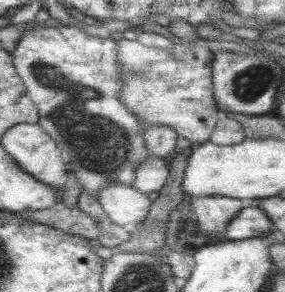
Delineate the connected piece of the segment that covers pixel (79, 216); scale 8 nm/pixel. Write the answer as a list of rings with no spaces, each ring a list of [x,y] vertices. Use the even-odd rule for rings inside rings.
[[[57,201],[54,208],[39,211],[17,213],[23,220],[45,224],[68,234],[76,234],[94,242],[99,235],[99,228],[93,218],[80,209],[66,207],[63,201]]]

